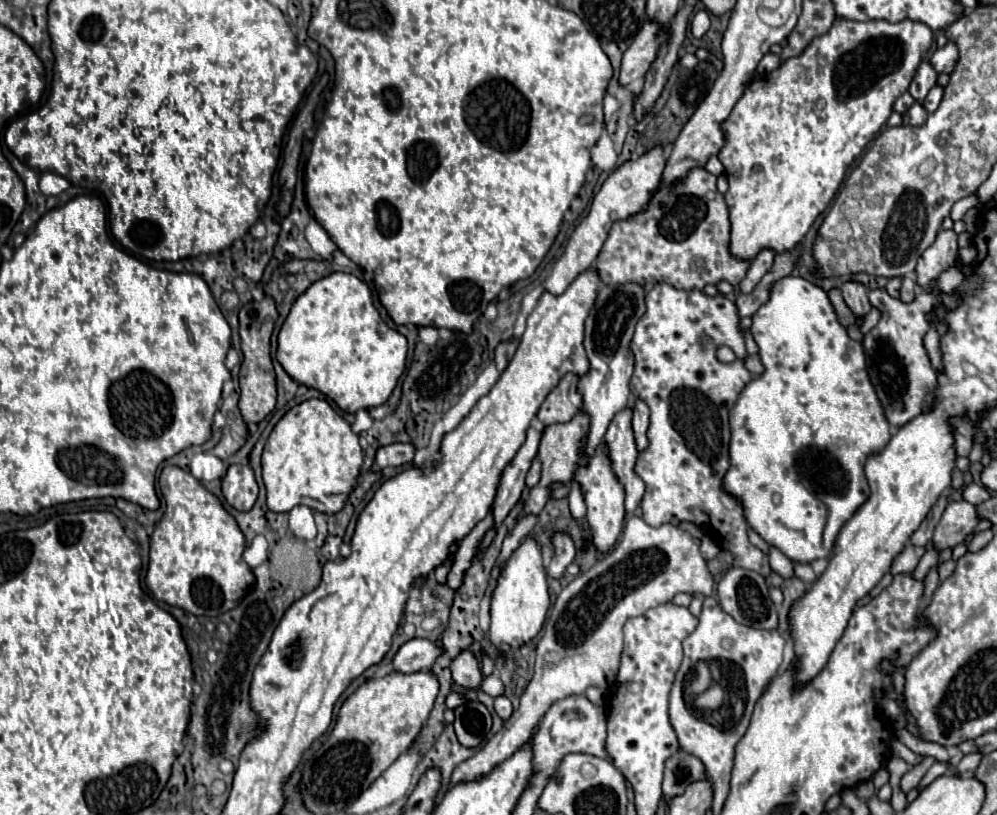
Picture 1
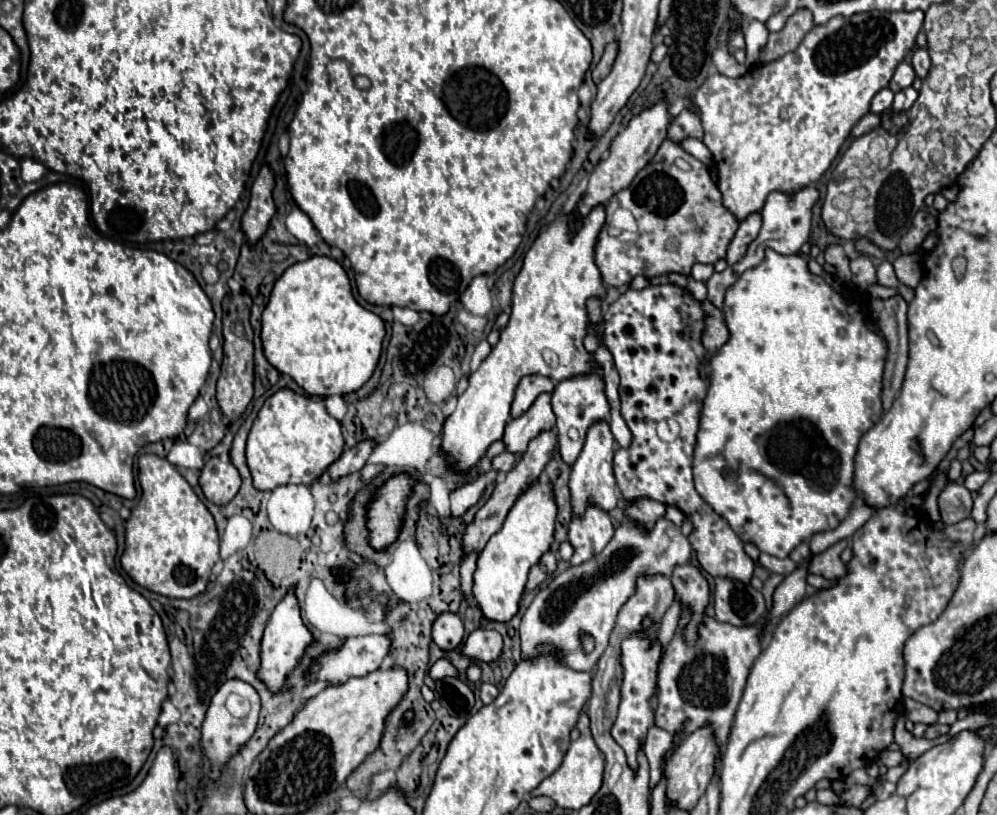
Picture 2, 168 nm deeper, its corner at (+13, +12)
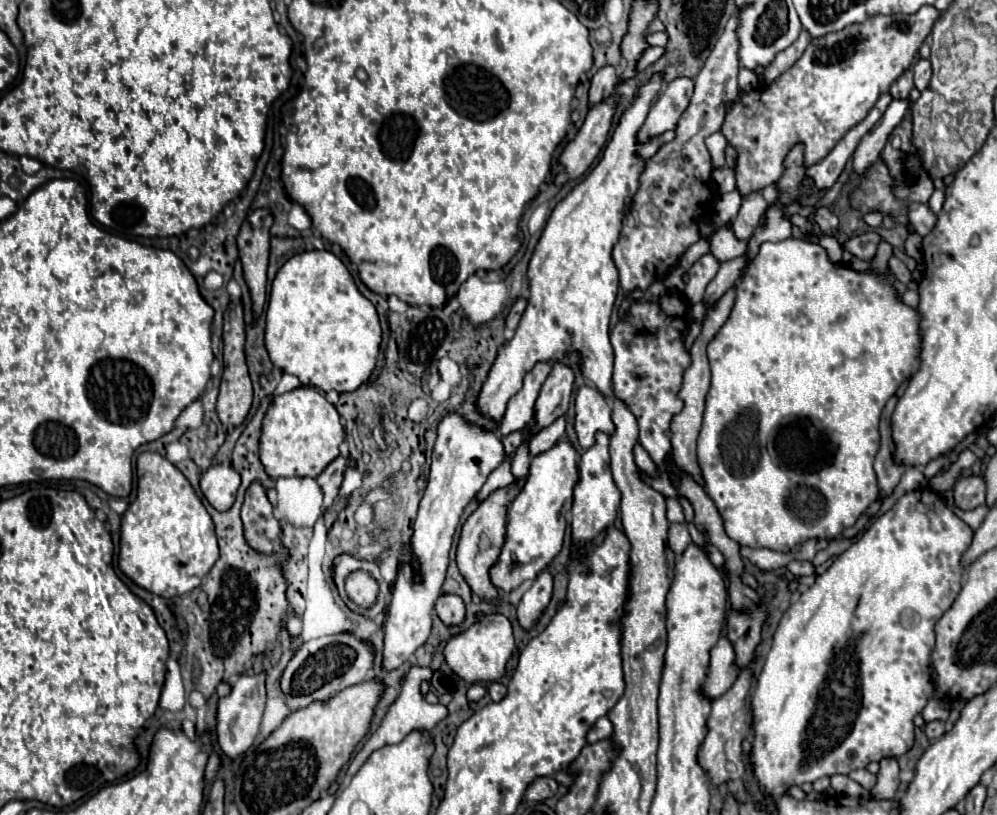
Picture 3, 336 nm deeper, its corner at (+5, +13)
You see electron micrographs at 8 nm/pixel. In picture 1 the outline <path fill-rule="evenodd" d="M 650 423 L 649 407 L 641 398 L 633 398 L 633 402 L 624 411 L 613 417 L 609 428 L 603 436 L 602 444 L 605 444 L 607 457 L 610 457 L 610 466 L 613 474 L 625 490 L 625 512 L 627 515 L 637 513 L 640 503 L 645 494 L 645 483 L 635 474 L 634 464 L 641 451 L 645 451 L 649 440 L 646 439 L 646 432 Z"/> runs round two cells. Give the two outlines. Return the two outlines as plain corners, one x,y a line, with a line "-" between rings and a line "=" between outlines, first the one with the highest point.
633,398
630,405
632,409
632,428
634,433
635,445
639,452
645,451
649,440
646,439
646,432
650,423
649,407
641,398
=
630,406
613,417
609,428
603,436
607,457
613,474
625,490
625,512
627,515
637,513
645,494
645,483
635,474
634,464
639,455
635,445

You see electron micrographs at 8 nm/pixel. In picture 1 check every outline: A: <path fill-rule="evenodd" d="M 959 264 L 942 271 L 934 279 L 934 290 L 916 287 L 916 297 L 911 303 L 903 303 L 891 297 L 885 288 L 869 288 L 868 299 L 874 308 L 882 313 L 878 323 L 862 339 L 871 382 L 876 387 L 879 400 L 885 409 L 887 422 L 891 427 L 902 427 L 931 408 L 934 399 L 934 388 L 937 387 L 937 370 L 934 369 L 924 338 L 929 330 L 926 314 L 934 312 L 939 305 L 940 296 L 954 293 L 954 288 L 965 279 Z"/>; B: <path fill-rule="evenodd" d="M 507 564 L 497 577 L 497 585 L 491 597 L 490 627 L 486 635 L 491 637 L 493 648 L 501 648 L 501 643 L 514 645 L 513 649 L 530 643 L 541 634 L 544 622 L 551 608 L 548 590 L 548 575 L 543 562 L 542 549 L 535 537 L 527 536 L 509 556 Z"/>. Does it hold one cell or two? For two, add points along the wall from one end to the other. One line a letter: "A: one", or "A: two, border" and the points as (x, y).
A: one
B: one

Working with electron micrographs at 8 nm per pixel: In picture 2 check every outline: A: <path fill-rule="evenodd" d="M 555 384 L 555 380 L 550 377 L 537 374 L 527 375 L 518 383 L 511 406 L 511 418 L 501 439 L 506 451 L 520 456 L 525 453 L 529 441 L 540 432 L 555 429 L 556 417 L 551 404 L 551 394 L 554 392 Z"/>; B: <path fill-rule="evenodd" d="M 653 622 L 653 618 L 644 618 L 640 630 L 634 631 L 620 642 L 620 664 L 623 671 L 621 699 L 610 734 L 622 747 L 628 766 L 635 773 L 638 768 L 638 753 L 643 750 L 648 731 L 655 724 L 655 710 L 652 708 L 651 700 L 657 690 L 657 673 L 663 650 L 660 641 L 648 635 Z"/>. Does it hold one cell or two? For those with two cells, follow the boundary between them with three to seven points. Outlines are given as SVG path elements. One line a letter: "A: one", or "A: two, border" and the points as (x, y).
A: two, border (550, 394), (543, 392), (522, 414), (511, 418)
B: one

